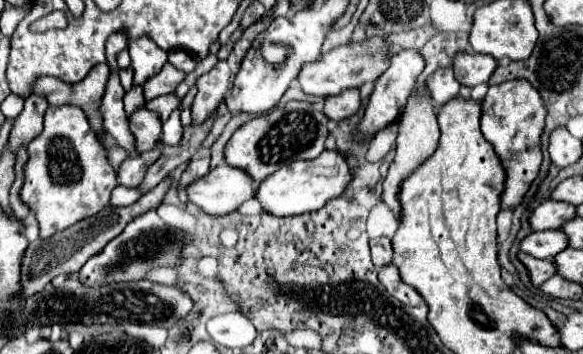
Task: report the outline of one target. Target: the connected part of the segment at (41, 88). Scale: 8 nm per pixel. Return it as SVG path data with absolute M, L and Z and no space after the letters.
M108 64L94 66L82 84L66 84L52 76L40 76L34 80L34 94L42 94L48 98L52 106L74 104L82 108L90 120L90 126L100 132L102 130L102 116L98 112L100 98L104 94L104 86L108 80Z

